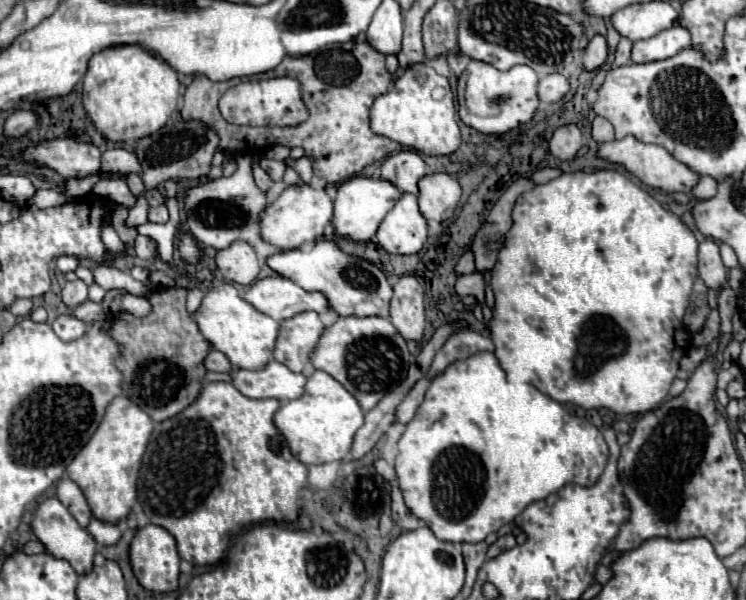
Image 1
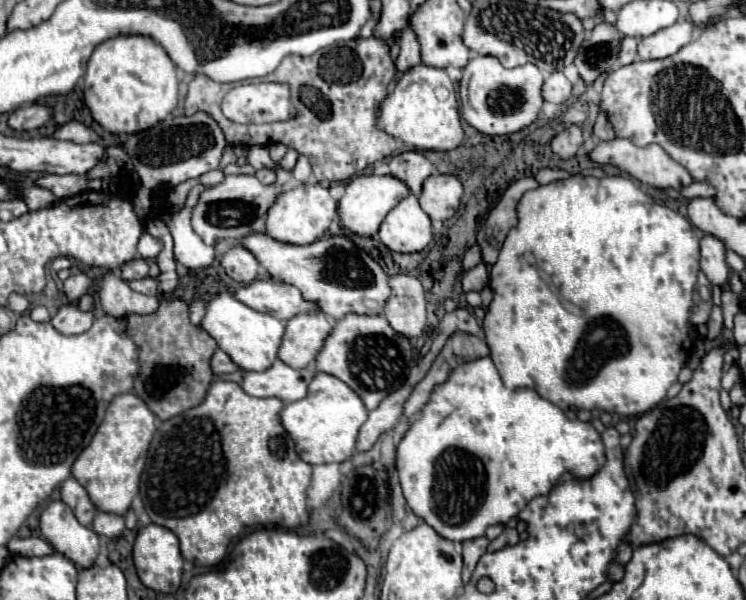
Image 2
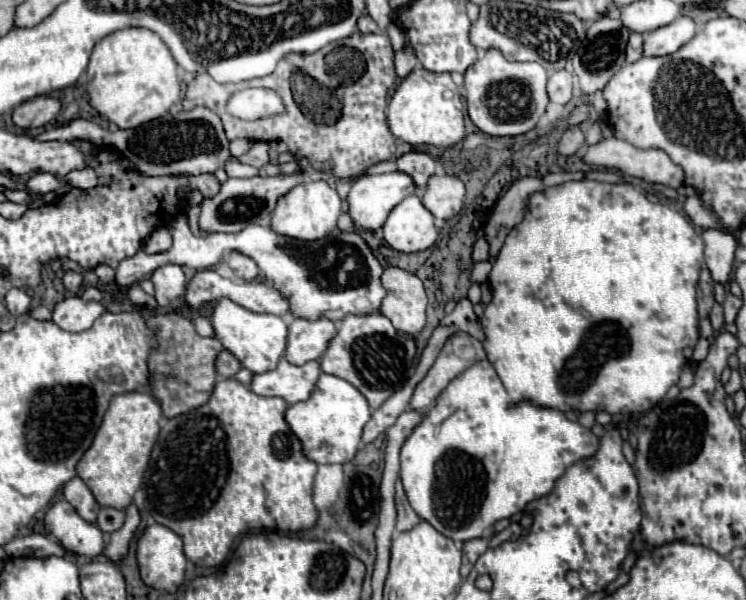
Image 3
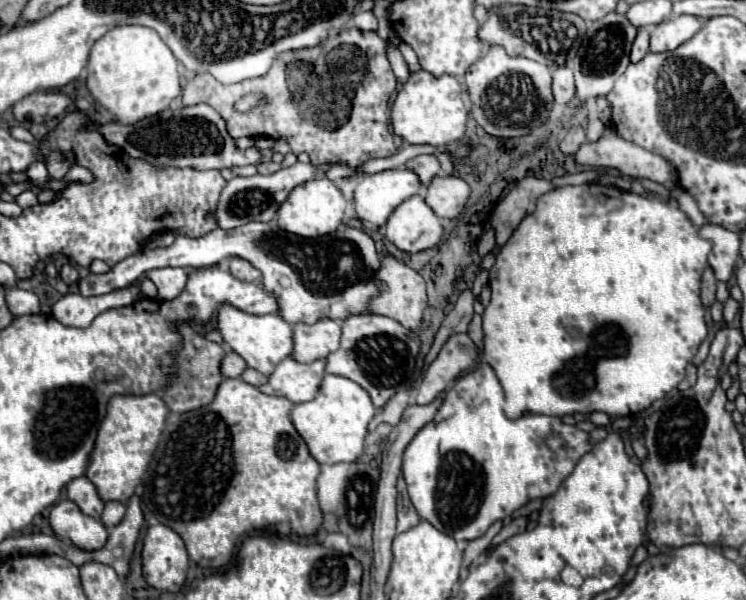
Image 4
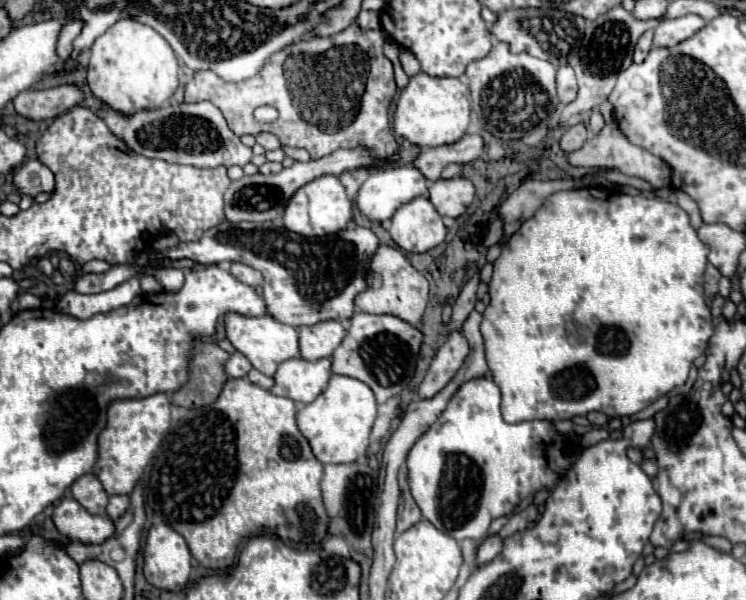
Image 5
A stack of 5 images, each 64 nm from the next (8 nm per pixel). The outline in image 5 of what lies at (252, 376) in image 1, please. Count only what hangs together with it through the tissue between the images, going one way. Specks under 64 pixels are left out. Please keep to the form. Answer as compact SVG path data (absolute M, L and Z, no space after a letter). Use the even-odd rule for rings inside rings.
M304 358L286 360L280 364L274 380L272 392L278 396L292 398L298 404L312 402L318 394L322 394L332 376L330 358L322 358L316 362L308 362Z

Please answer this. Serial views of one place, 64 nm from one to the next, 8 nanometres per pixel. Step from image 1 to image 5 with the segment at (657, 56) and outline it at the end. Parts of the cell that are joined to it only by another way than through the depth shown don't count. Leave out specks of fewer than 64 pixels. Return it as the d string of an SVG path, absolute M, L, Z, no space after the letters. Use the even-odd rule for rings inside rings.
M686 14L674 20L662 20L654 30L654 46L676 46L706 26L698 14Z

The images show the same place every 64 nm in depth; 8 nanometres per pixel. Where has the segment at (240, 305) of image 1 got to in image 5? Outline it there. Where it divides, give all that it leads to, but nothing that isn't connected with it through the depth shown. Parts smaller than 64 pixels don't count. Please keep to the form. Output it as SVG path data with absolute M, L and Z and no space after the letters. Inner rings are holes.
M228 314L226 316L226 336L234 344L234 348L240 354L244 354L252 362L252 366L266 376L274 376L282 362L300 356L296 328L276 322L272 316L248 318L248 316L240 316L240 314Z

